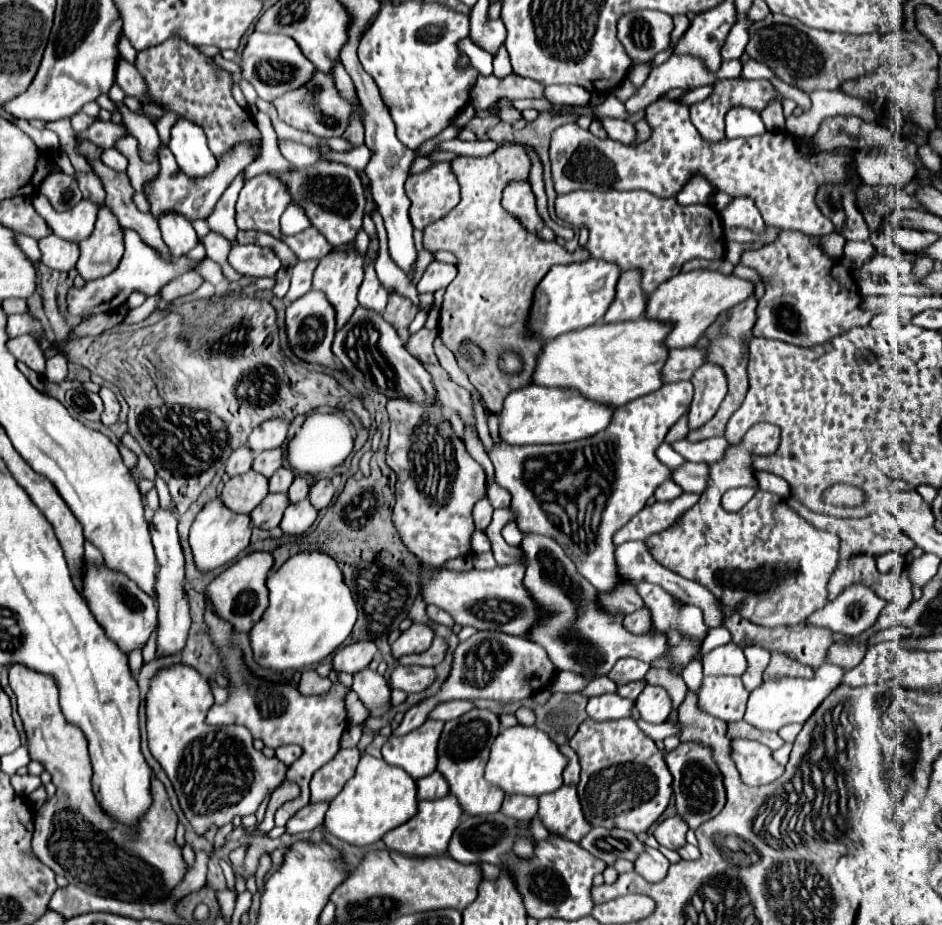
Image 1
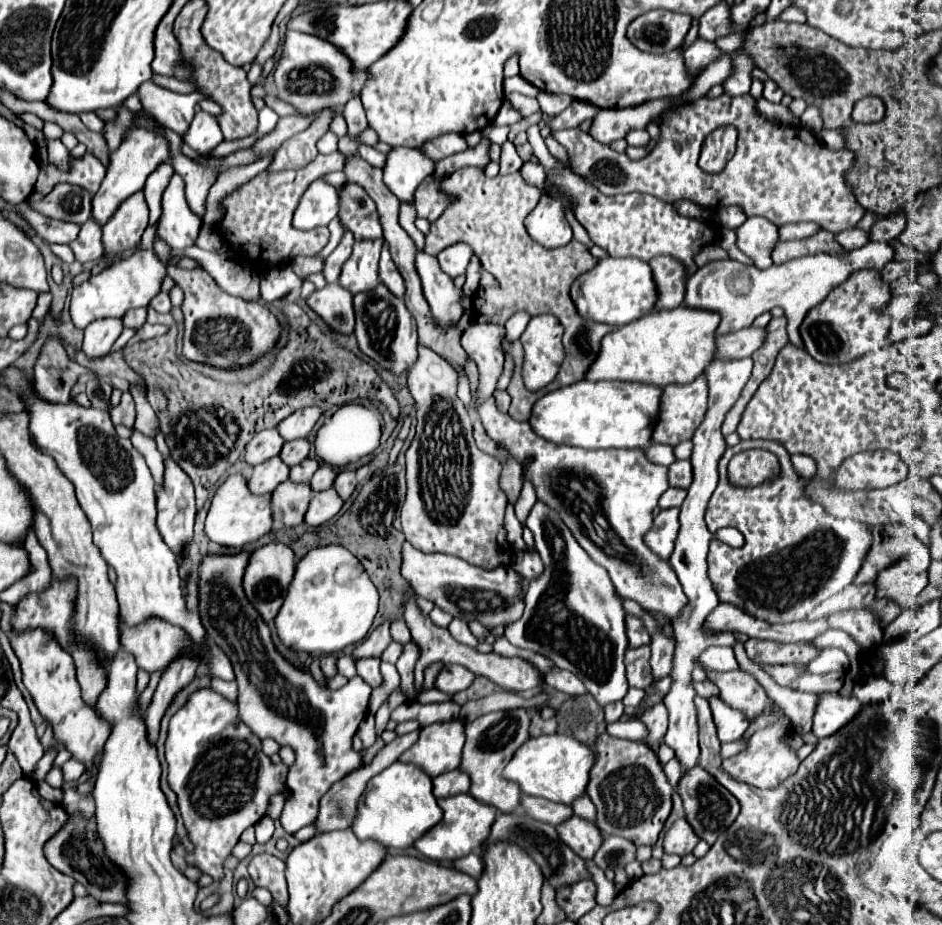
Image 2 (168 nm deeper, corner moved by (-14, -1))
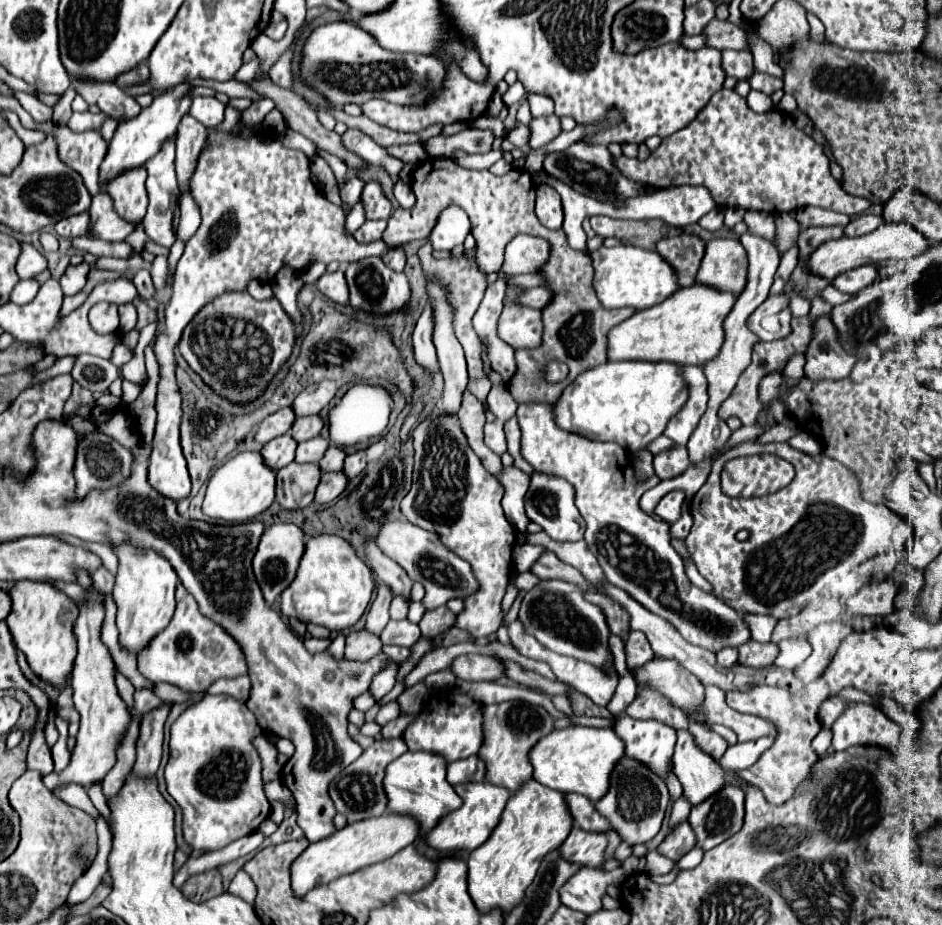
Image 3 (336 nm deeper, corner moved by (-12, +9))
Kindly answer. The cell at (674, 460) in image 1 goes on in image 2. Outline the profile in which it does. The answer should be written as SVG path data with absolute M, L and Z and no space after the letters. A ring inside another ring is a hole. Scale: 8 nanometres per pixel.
M578 381L538 399L530 425L548 441L582 449L640 449L652 463L672 465L672 447L650 439L660 413L662 389L650 383L628 381Z

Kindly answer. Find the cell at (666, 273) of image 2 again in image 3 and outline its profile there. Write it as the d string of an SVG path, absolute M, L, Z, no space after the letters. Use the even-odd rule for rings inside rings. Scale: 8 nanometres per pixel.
M680 235L664 239L656 245L656 251L670 263L678 277L678 287L694 285L696 271L704 255L704 241L696 235Z

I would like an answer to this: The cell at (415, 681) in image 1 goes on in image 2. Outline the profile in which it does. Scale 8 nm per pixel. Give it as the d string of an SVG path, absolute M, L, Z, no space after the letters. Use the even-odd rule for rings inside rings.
M444 665L438 679L436 679L436 689L444 693L458 693L464 691L472 685L474 673L462 665Z

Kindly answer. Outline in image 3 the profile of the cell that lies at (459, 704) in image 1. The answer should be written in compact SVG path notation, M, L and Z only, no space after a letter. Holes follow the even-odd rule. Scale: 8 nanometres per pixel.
M390 701L390 703L386 703L386 705L380 707L380 711L378 711L378 715L376 715L376 723L386 725L390 719L396 719L398 715L400 715L400 705L398 705L398 701Z

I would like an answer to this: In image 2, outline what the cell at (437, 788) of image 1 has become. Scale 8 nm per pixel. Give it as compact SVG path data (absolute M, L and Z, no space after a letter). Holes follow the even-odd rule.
M460 769L434 777L434 795L436 797L450 797L450 795L466 793L468 787L470 787L470 777Z

